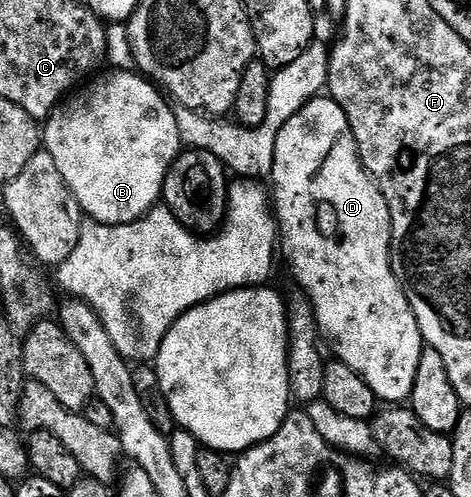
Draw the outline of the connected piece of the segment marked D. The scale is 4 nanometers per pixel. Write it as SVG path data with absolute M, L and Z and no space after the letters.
M315 97L309 99L297 113L291 117L280 129L276 137L274 146L274 168L268 177L269 182L274 182L272 187L272 210L274 218L278 224L278 234L280 236L281 254L286 254L286 259L290 262L290 271L294 274L294 279L303 287L304 295L314 308L314 316L317 319L319 332L323 336L330 338L330 343L334 346L337 362L343 363L352 369L367 383L368 387L378 401L386 405L402 405L407 402L416 385L416 369L420 369L420 357L424 340L420 333L418 319L412 313L412 305L396 277L396 273L390 264L390 238L392 237L392 221L390 220L390 210L388 201L384 193L375 183L365 167L362 166L362 158L358 155L358 142L352 133L352 125L344 113L344 109L336 100L329 97Z

